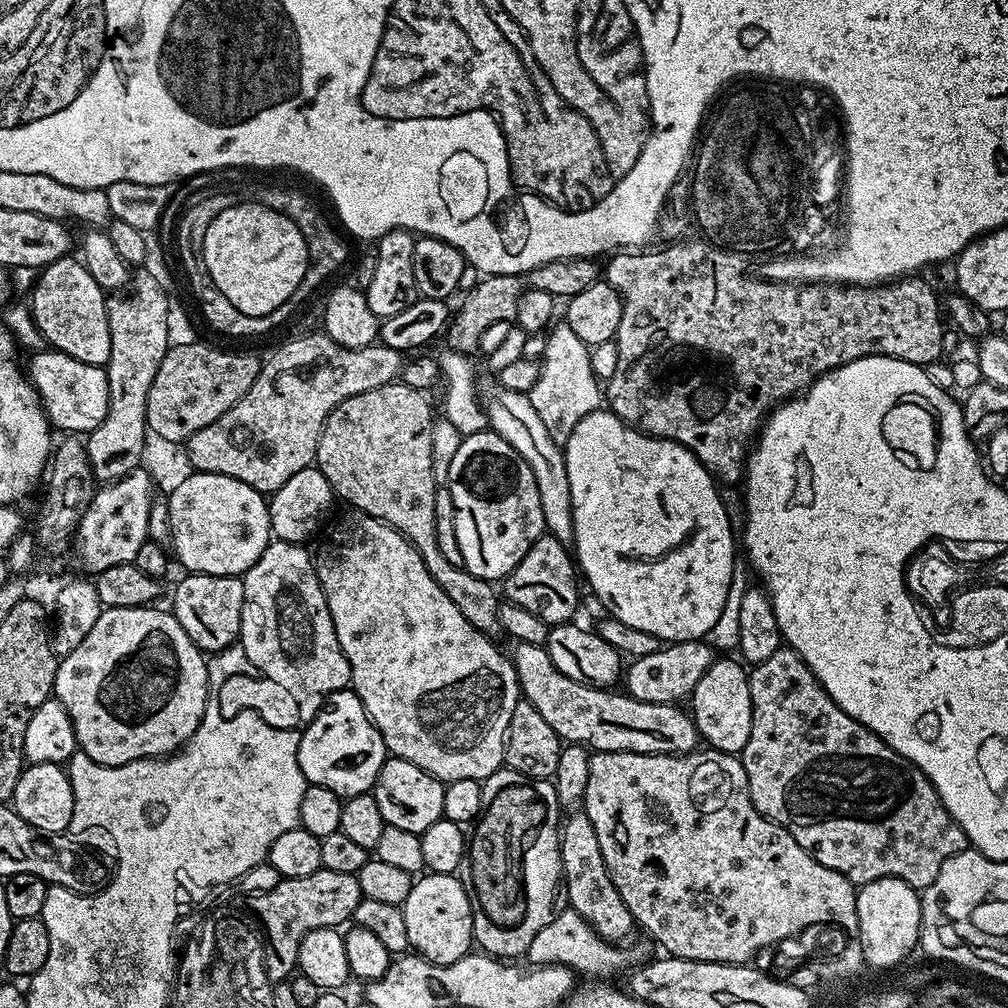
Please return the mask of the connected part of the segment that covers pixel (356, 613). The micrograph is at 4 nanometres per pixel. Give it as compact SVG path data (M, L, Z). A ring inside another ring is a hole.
M355 510L349 511L349 516L345 520L340 520L332 528L332 533L325 538L320 544L320 549L315 549L314 563L316 566L316 573L318 574L318 582L322 586L322 590L326 594L326 606L332 615L334 622L334 630L338 634L338 646L342 646L342 654L346 654L346 662L350 662L350 674L352 675L352 683L350 685L351 691L358 694L358 698L362 702L362 706L366 710L366 714L372 719L373 726L378 730L378 734L382 734L384 739L384 747L392 756L402 758L406 762L414 762L414 766L422 766L422 770L426 770L426 774L430 774L434 778L443 780L445 782L450 780L457 780L458 778L470 778L471 780L484 781L490 774L494 774L504 764L504 742L508 738L508 727L510 726L510 714L514 714L514 706L516 701L521 699L522 693L520 684L516 681L516 671L512 668L511 659L507 655L504 656L495 648L493 641L489 637L484 636L474 626L470 626L470 622L466 622L466 618L462 615L462 610L458 610L458 606L454 606L454 602L450 602L450 597L446 595L446 590L442 590L442 586L438 586L438 582L434 582L434 578L430 578L430 574L426 570L426 562L422 562L422 554L418 554L416 549L410 541L407 540L402 533L396 528L391 528L386 522L382 522L378 518L374 518L365 512L358 512Z

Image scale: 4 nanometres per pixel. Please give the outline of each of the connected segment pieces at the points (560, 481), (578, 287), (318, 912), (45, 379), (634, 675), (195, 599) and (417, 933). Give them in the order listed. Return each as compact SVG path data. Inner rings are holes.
M499 382L488 384L485 388L483 385L479 389L478 396L482 401L484 412L488 416L488 428L497 432L506 442L510 442L510 446L514 446L514 450L518 450L518 454L522 454L522 458L526 458L530 470L534 470L534 482L538 482L538 502L542 502L542 518L547 535L558 538L558 542L562 542L566 546L575 545L574 514L570 506L570 478L566 475L564 450L551 436L537 410L531 405L530 396L523 392L506 389Z
M591 259L587 260L559 260L546 262L540 268L535 268L527 275L515 276L502 274L501 276L481 275L480 281L469 292L463 293L460 309L455 309L450 323L446 328L447 347L458 353L475 353L479 346L479 339L490 326L496 322L515 321L518 310L518 298L523 292L549 292L553 298L571 298L574 294L582 294L586 286L590 286L598 279L598 272Z
M325 868L318 869L314 874L306 874L306 878L281 878L274 890L249 895L248 908L256 915L255 923L266 945L269 980L287 981L288 975L297 971L298 946L302 938L306 938L310 930L339 929L340 924L347 925L361 898L356 874L341 874L339 870Z
M59 350L37 351L33 360L26 364L26 375L31 380L40 400L44 404L44 413L53 429L62 430L64 434L87 434L100 425L108 417L108 373L101 365L78 362L78 358L70 358Z
M678 640L665 643L654 654L635 657L632 664L627 665L622 676L622 684L627 695L642 702L654 702L655 704L679 705L691 697L694 686L710 670L714 659L714 649L711 644L704 640ZM684 700L684 701L680 701Z
M210 574L185 575L185 580L176 588L176 597L170 605L182 630L190 634L193 642L205 654L215 654L235 645L240 638L244 582L238 576L211 576Z
M428 872L413 883L403 904L406 918L408 947L415 955L435 964L458 962L458 958L473 951L472 914L474 900L459 875L447 872ZM465 886L465 889L464 889Z

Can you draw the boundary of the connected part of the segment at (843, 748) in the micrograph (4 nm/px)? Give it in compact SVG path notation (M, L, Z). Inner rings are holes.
M782 646L778 650L774 650L772 657L766 658L766 662L755 665L748 672L748 685L752 703L752 725L750 726L750 738L746 742L743 752L739 753L739 758L744 763L746 770L750 798L766 819L782 825L792 835L794 842L798 842L798 846L802 846L802 850L806 850L814 859L822 862L822 866L830 866L830 870L838 870L838 874L842 874L851 884L857 886L869 884L878 878L893 876L906 882L912 888L923 890L932 885L934 878L938 878L940 867L942 862L946 862L946 858L954 858L954 854L969 851L970 845L962 826L958 826L958 822L954 822L954 818L946 810L942 798L938 798L938 790L934 790L934 786L928 781L926 774L922 774L922 770L918 770L918 766L914 766L909 760L899 756L893 748L886 746L886 742L882 742L882 738L878 738L878 734L874 734L866 726L862 726L862 722L850 718L850 714L846 714L846 710L838 707L834 698L830 698L830 694L826 694L826 690L820 685L818 678L814 678L810 666L806 666L806 662L793 648Z

